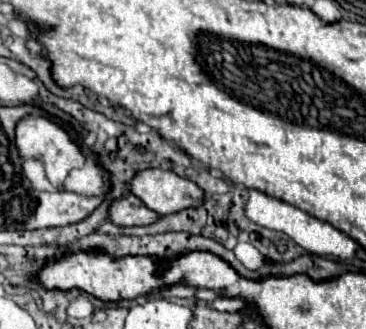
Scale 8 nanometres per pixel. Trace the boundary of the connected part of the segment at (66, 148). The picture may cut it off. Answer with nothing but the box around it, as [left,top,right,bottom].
[16,117,86,189]

